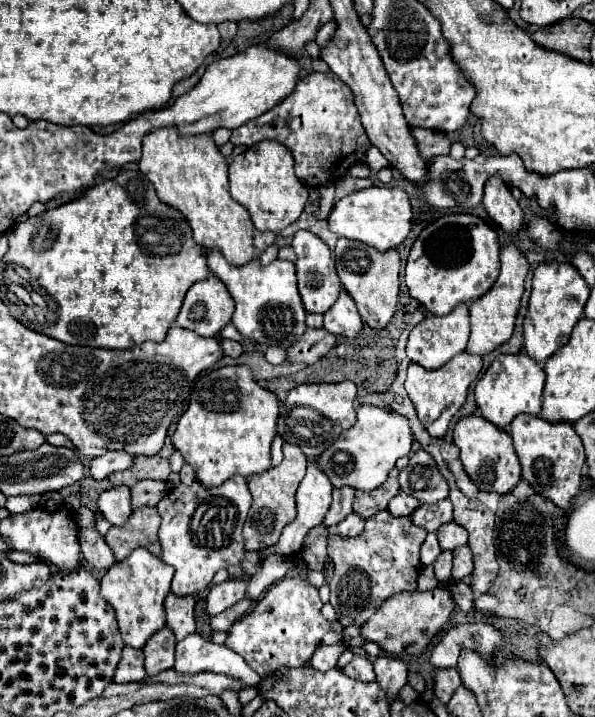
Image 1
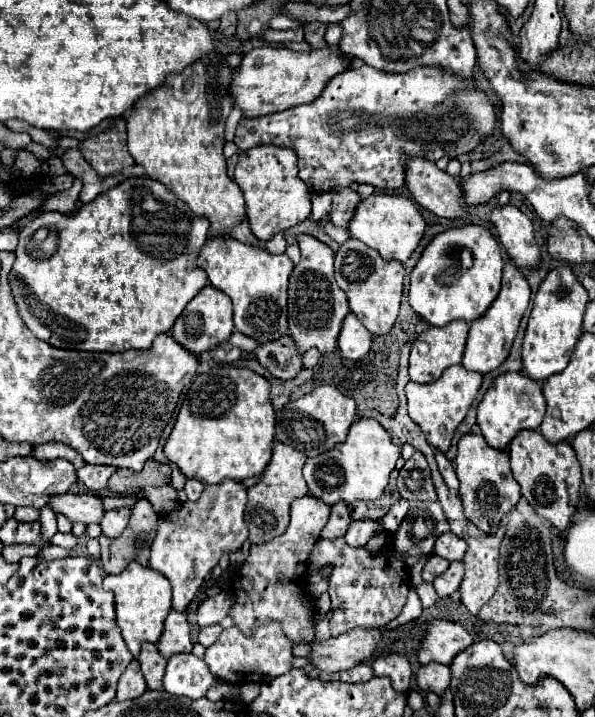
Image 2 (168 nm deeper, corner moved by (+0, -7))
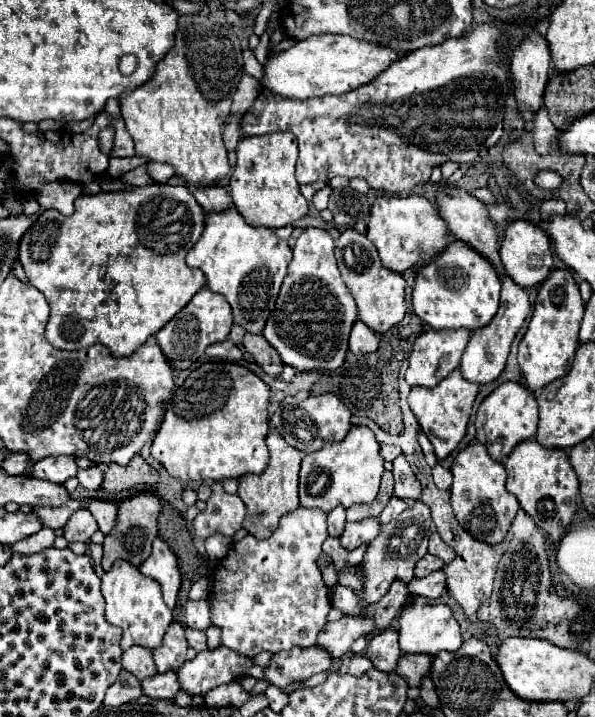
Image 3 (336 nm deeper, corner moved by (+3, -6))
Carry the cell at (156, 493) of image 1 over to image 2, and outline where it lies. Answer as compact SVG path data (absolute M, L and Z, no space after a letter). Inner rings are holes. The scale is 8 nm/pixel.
M124 507L124 509L112 509L112 511L106 511L104 513L104 519L100 519L100 527L102 527L102 533L106 537L116 537L124 531L124 527L128 525L128 519L130 519L130 509Z

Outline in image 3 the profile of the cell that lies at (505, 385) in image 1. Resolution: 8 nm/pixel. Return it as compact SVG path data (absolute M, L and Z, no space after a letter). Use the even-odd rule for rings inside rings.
M505 382L501 386L497 386L481 402L481 406L477 410L475 426L477 426L477 440L487 446L491 458L497 460L497 462L503 462L503 458L509 456L509 452L513 450L515 444L535 436L535 430L537 430L537 402L535 402L533 392L529 388L517 384L517 382Z

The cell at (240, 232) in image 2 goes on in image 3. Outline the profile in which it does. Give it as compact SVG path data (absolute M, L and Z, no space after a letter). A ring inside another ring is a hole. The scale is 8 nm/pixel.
M211 186L205 190L197 190L193 192L193 196L205 208L205 212L225 212L233 208L231 194L225 186Z

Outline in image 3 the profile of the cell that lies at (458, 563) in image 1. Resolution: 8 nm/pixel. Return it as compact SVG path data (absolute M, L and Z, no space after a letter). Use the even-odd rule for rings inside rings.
M437 570L425 578L413 578L413 582L407 584L411 594L417 596L425 596L429 600L435 600L439 596L443 596L447 592L447 580L445 580L445 572Z

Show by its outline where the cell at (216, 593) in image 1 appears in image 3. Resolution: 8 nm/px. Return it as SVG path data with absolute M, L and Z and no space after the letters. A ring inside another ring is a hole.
M189 600L185 606L185 624L195 630L207 630L211 626L211 610L207 600Z

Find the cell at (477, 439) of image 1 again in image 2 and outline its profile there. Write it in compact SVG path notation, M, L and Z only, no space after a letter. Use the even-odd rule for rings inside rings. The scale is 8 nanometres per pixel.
M468 433L458 441L458 455L454 459L454 471L460 481L460 499L464 507L464 515L470 523L474 523L484 533L494 533L500 527L500 521L510 513L518 499L520 487L512 479L508 453L492 449L486 439L478 433Z

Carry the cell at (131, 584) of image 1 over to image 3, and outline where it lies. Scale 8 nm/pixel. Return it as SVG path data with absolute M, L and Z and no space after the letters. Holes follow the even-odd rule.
M121 560L115 562L113 568L101 576L101 594L105 598L107 622L123 630L123 640L121 640L123 650L129 650L135 644L145 648L157 648L161 644L173 616L161 598L159 582L153 582L153 578L143 576L133 564Z

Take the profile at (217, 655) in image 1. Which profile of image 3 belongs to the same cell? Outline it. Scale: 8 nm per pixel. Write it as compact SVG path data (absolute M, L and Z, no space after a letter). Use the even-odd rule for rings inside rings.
M167 670L165 674L155 674L151 678L145 678L141 682L143 694L149 694L151 698L175 698L177 692L181 692L181 684L177 680L177 670Z

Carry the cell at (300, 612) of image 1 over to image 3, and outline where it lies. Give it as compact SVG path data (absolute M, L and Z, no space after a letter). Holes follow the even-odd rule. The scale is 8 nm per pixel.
M217 646L213 650L199 652L193 660L187 660L177 674L183 690L203 696L221 684L241 678L245 670L255 666L253 660L253 656L239 654L227 646Z

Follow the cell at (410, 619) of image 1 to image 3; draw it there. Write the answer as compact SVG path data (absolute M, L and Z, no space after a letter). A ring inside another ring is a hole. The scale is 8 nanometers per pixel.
M321 646L281 650L275 654L271 666L267 666L265 678L273 686L283 688L293 680L307 680L313 674L331 670L333 662L335 658L327 650L321 650Z

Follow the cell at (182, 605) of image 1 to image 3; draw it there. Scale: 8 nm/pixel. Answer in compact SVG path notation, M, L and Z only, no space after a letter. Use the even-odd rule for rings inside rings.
M171 622L163 644L153 650L153 658L159 672L165 672L169 668L181 668L187 654L187 640L183 634L183 626L179 622Z

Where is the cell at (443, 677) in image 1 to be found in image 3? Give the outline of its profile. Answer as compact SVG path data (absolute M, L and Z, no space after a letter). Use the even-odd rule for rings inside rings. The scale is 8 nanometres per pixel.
M403 654L401 656L401 666L397 666L397 674L401 678L405 678L405 682L411 688L419 688L421 680L427 678L431 674L431 664L433 664L433 656L425 654Z

